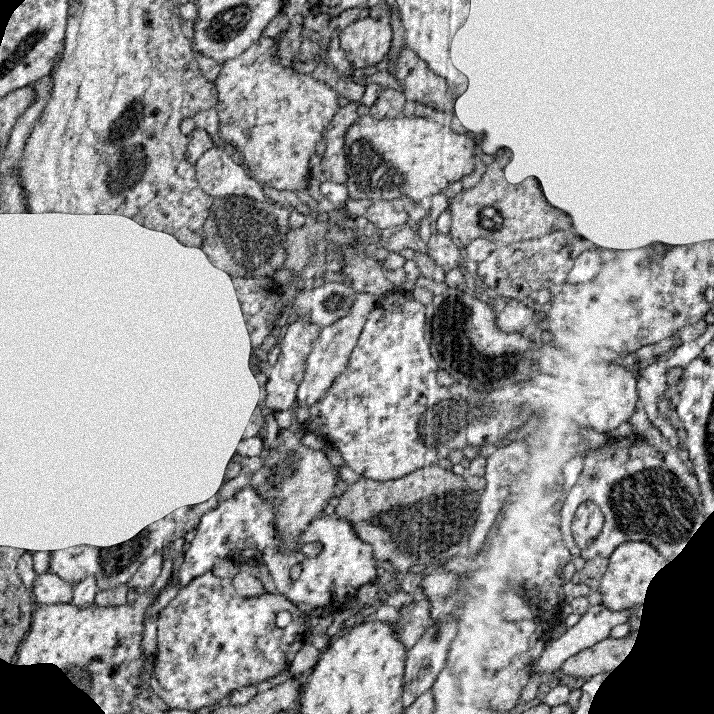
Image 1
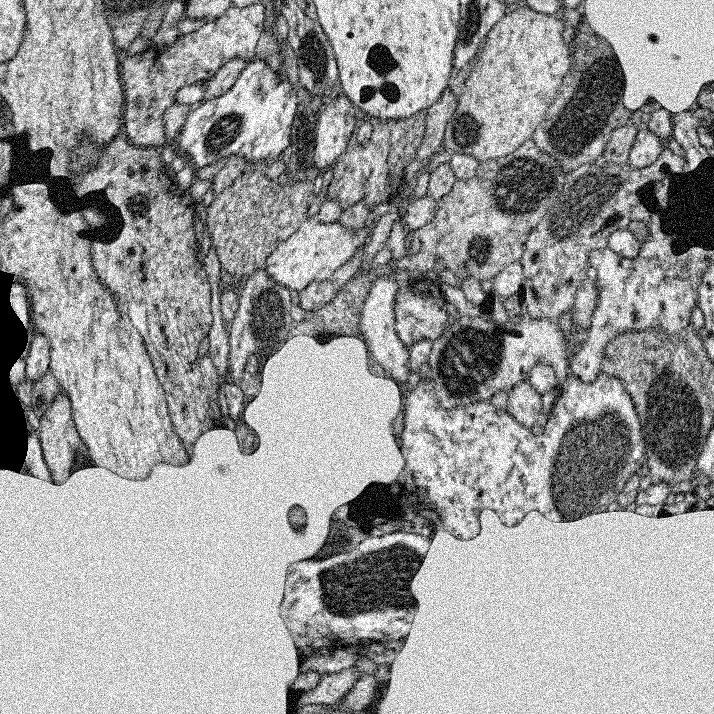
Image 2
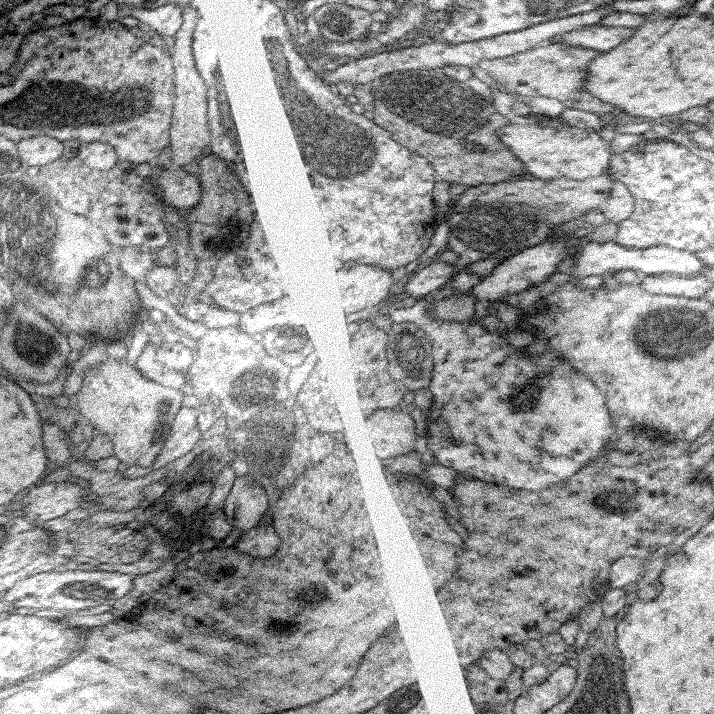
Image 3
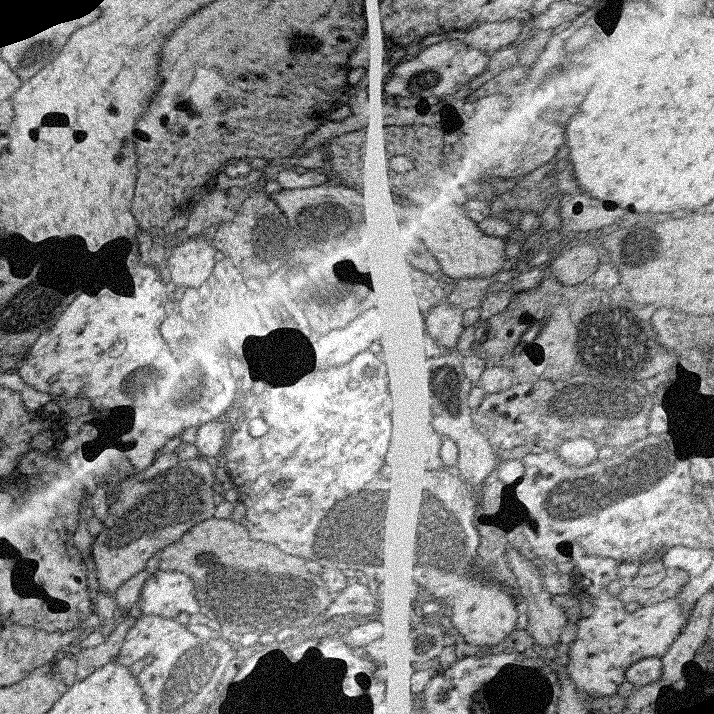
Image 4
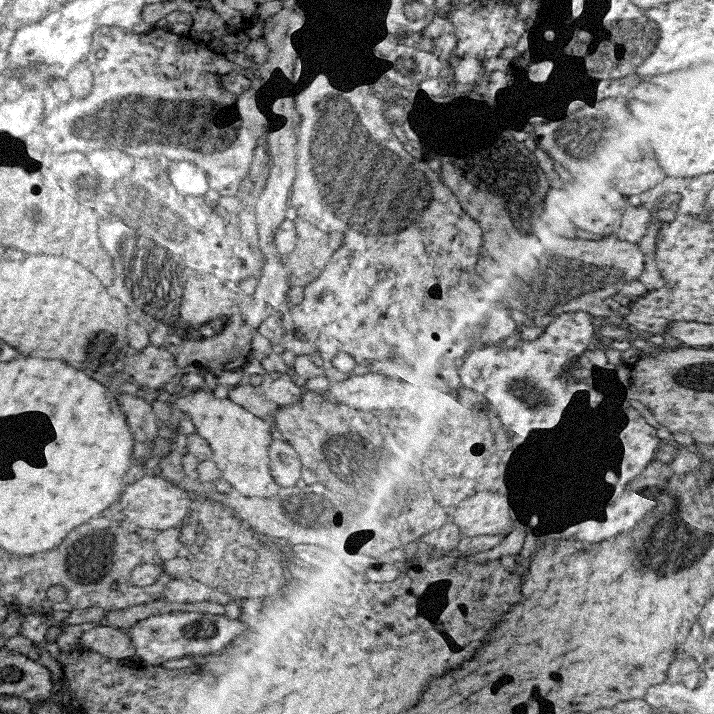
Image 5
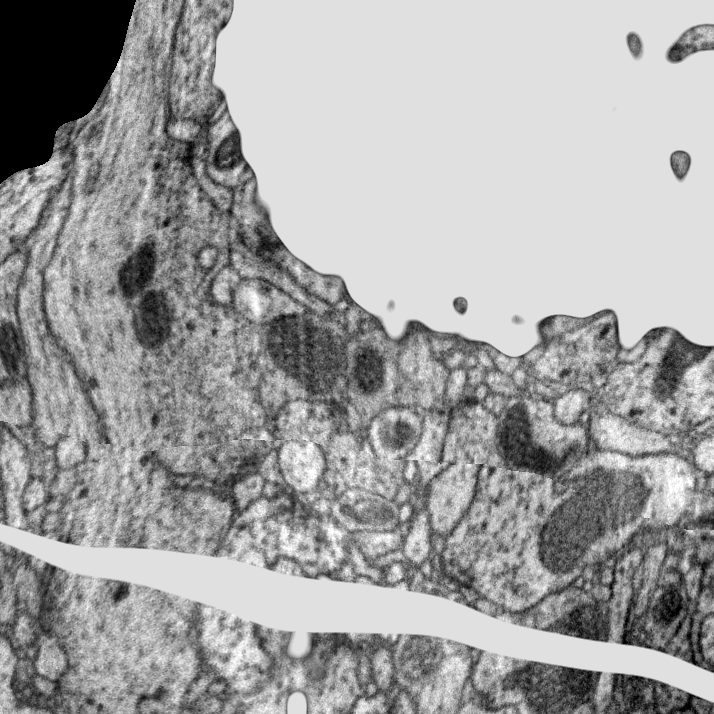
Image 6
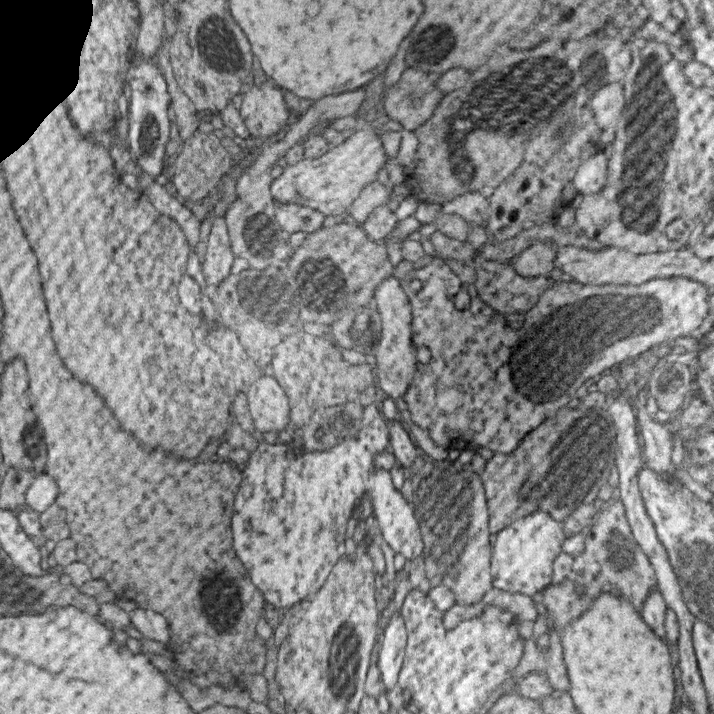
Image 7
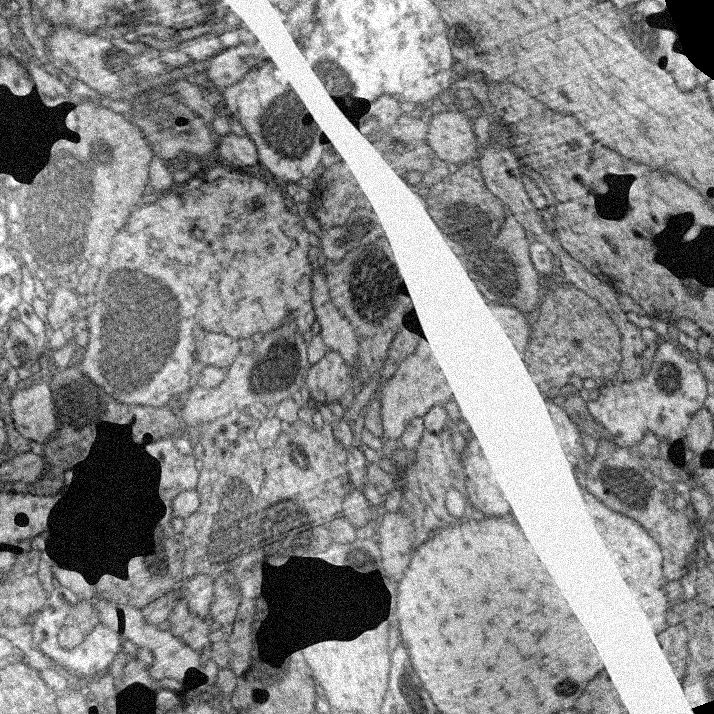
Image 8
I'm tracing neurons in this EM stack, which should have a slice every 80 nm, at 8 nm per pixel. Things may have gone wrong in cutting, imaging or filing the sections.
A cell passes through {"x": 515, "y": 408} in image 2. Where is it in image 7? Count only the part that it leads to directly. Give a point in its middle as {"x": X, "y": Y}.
{"x": 499, "y": 287}

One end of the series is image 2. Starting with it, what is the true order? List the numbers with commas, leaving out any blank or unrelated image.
2, 8, 4, 5, 7, 3, 6, 1

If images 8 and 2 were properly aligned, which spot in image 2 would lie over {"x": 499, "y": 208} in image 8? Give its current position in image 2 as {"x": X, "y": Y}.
{"x": 241, "y": 366}

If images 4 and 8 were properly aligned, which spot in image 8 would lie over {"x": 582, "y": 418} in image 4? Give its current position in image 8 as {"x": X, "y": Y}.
{"x": 220, "y": 505}

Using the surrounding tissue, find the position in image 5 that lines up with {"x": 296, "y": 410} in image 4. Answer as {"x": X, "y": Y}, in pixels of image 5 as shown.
{"x": 401, "y": 343}

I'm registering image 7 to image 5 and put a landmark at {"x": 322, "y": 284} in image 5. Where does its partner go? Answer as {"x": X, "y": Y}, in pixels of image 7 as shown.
{"x": 476, "y": 305}

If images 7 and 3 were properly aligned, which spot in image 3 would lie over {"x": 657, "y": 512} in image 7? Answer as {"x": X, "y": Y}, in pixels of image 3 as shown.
{"x": 493, "y": 29}

